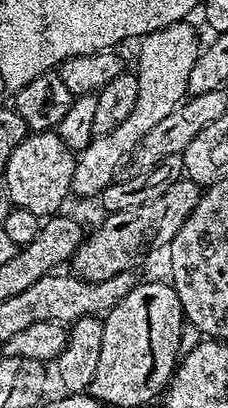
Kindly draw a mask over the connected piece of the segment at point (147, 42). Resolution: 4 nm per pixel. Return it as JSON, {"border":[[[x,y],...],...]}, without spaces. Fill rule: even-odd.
{"border":[[[178,20],[176,24],[165,26],[161,30],[151,32],[149,35],[142,37],[141,50],[137,57],[137,75],[139,77],[139,85],[137,86],[137,103],[133,106],[133,111],[129,114],[129,118],[125,118],[125,122],[121,122],[121,126],[117,126],[117,130],[113,130],[109,134],[95,135],[89,142],[89,146],[85,146],[78,152],[75,158],[75,169],[73,170],[73,182],[71,183],[72,193],[79,196],[95,196],[98,197],[103,189],[111,185],[111,181],[116,179],[119,167],[123,164],[123,159],[130,157],[140,142],[145,138],[145,134],[149,134],[157,126],[157,122],[169,118],[169,114],[173,114],[173,110],[184,103],[185,97],[188,95],[187,87],[189,86],[189,74],[193,71],[193,62],[197,62],[201,51],[201,43],[199,44],[199,36],[195,33],[195,28],[191,22],[187,20]]]}

